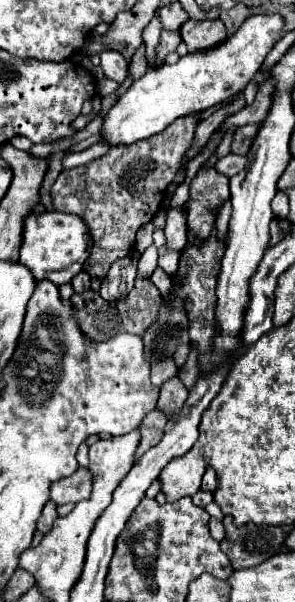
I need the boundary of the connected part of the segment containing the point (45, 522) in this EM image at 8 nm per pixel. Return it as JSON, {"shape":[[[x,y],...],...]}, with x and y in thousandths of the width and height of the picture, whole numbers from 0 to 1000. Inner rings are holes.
{"shape":[[[166,832],[153,842],[146,842],[146,855],[132,859],[132,865],[125,865],[125,879],[153,889],[153,885],[166,885],[173,882],[173,872],[186,869],[186,862],[193,862],[193,849],[186,849],[186,836],[180,832]]]}

